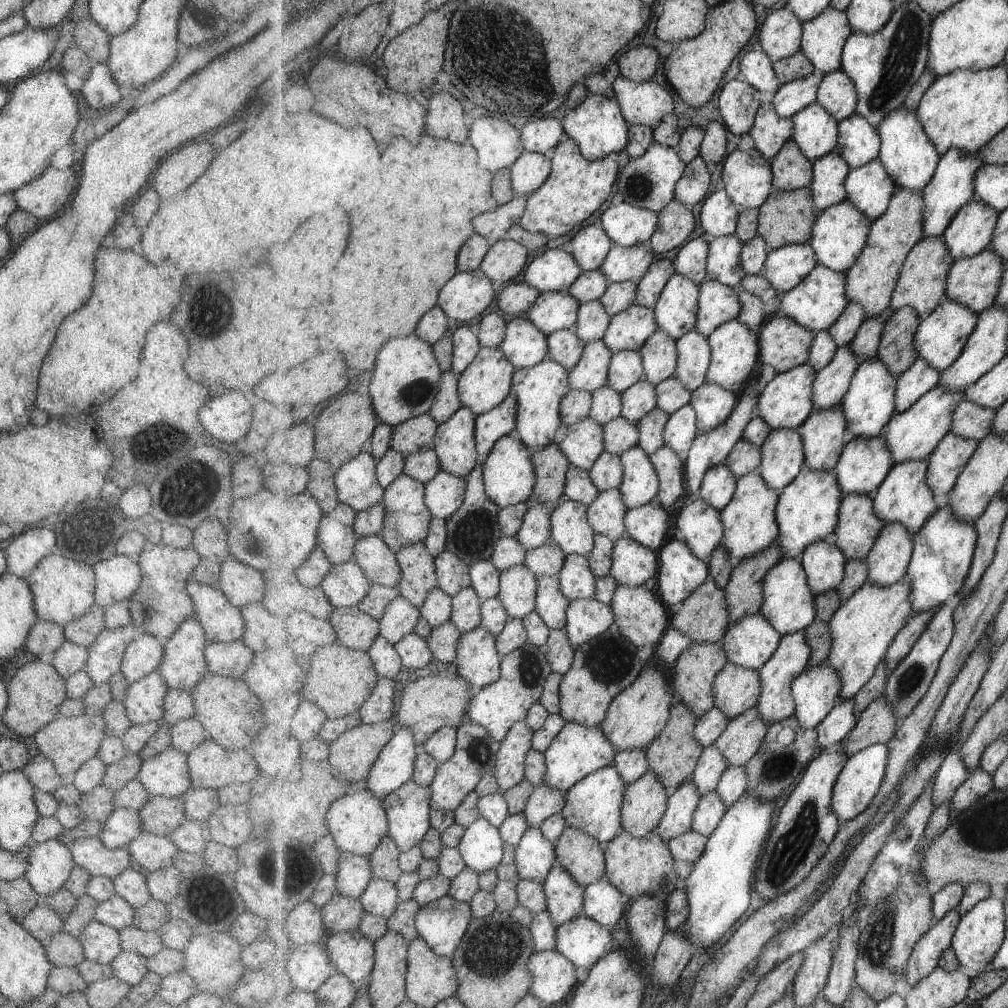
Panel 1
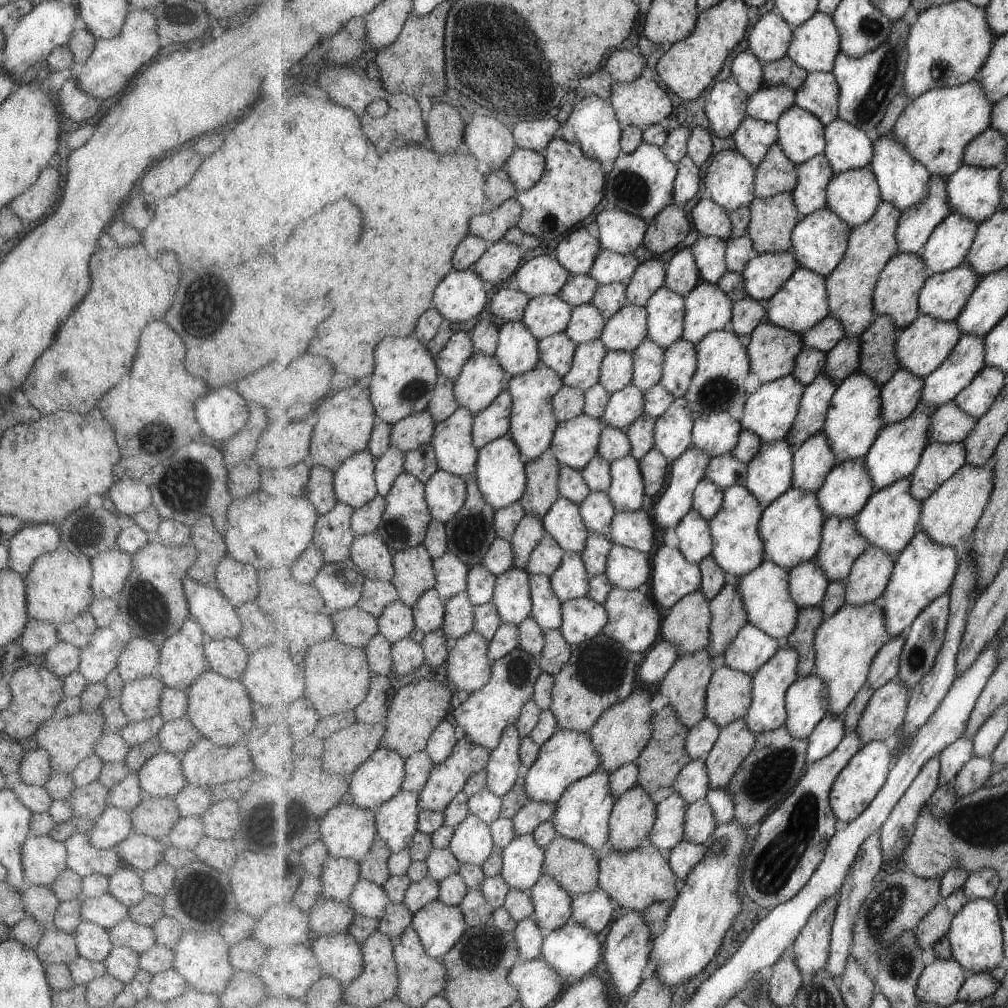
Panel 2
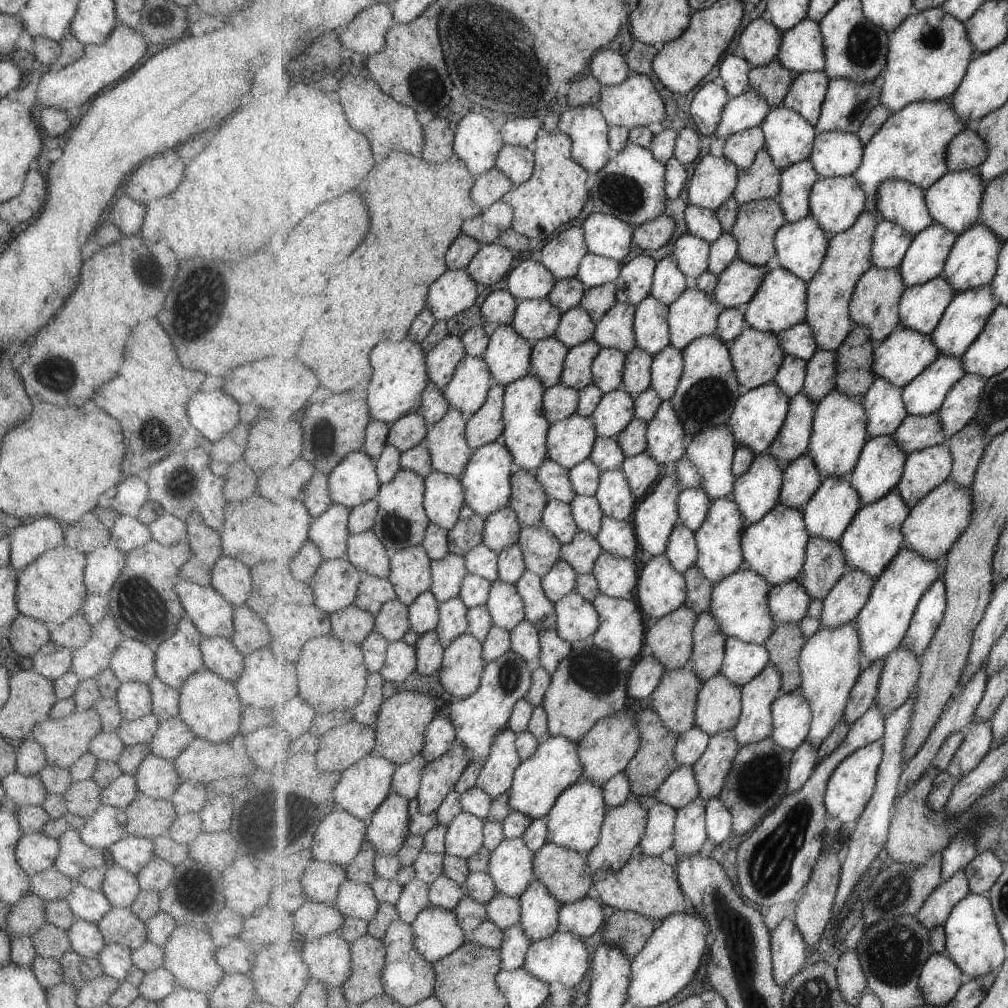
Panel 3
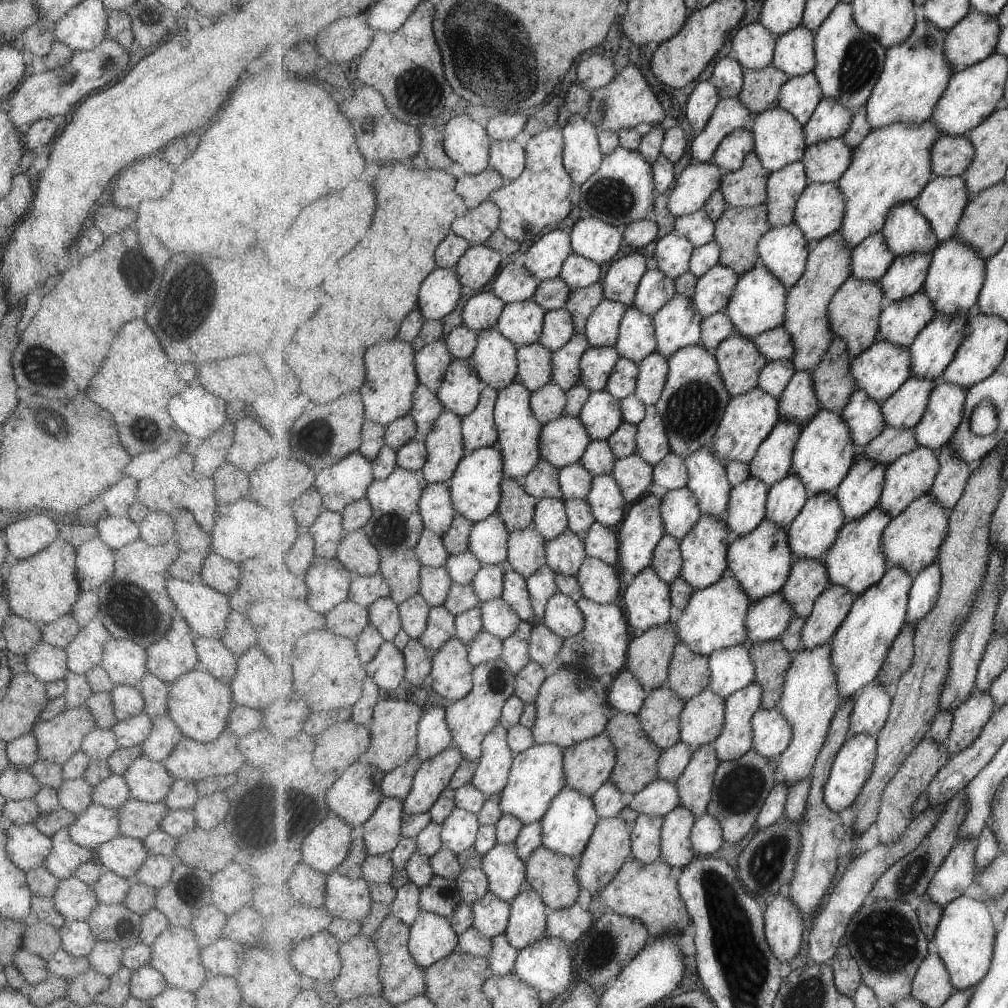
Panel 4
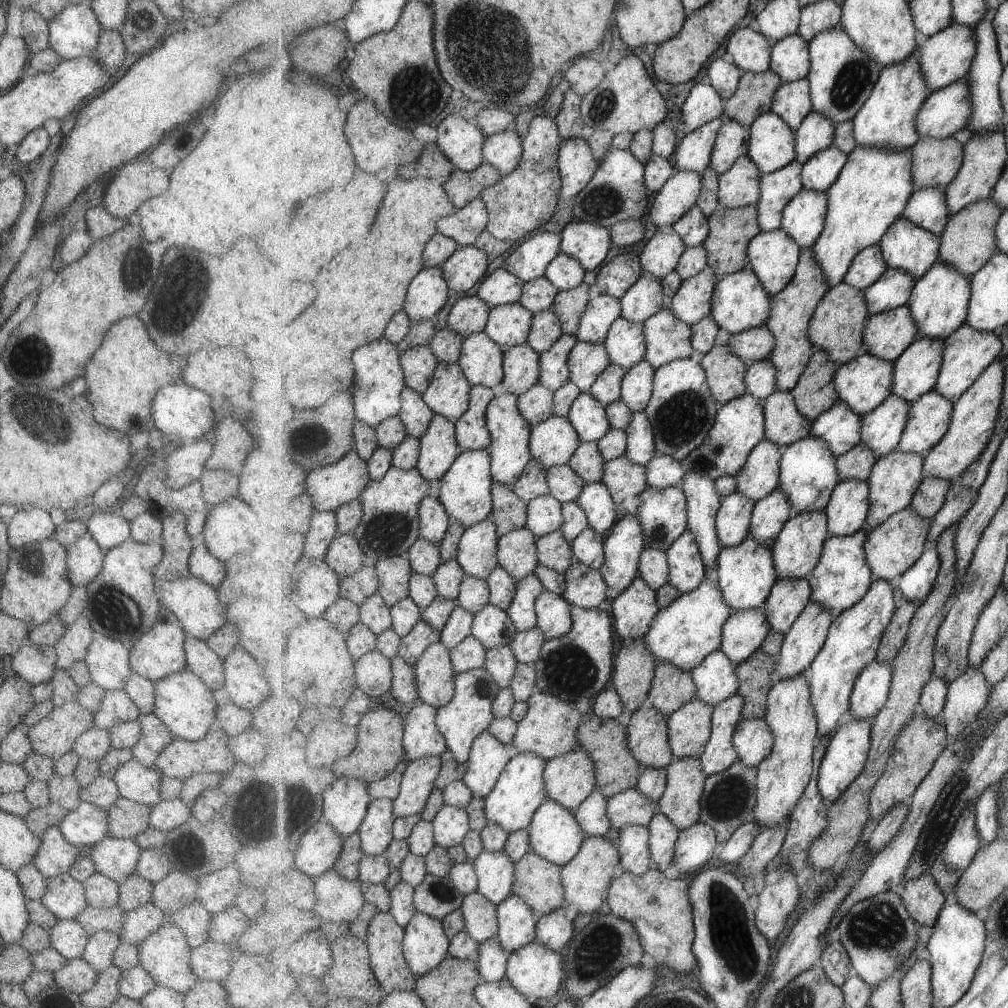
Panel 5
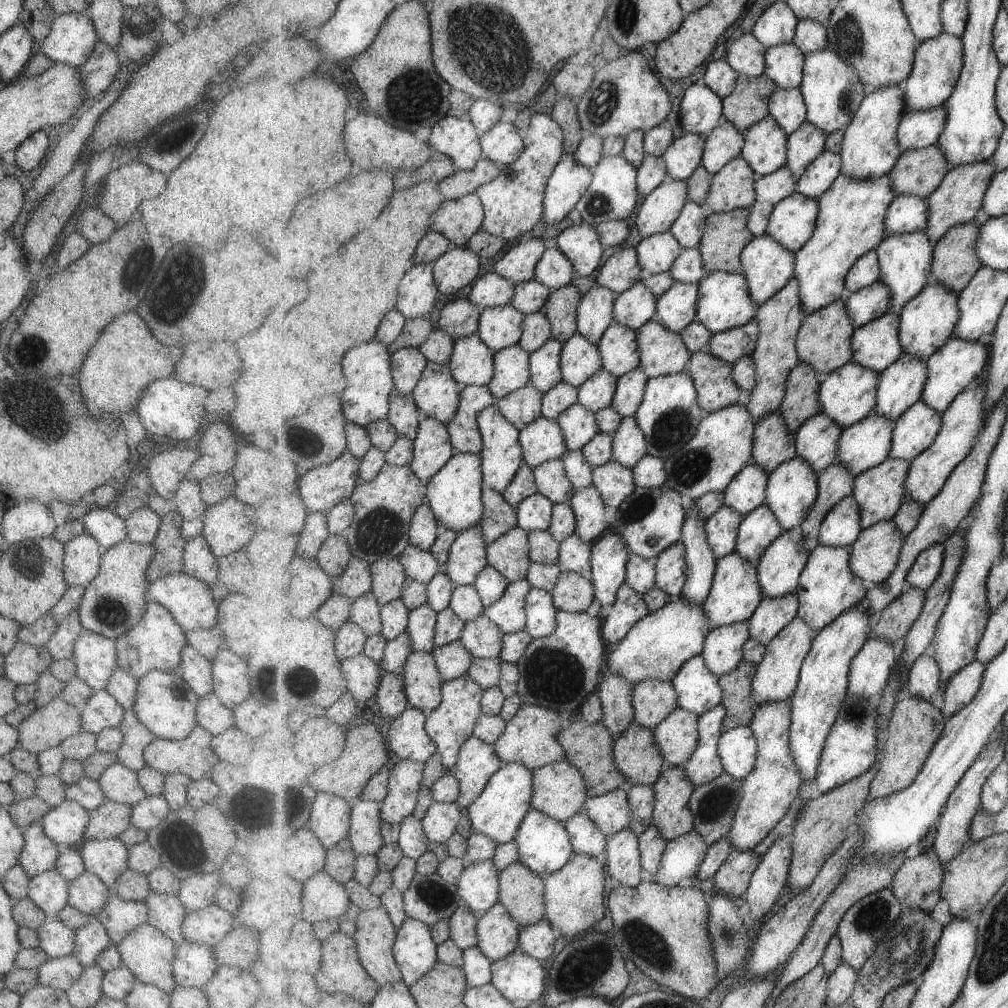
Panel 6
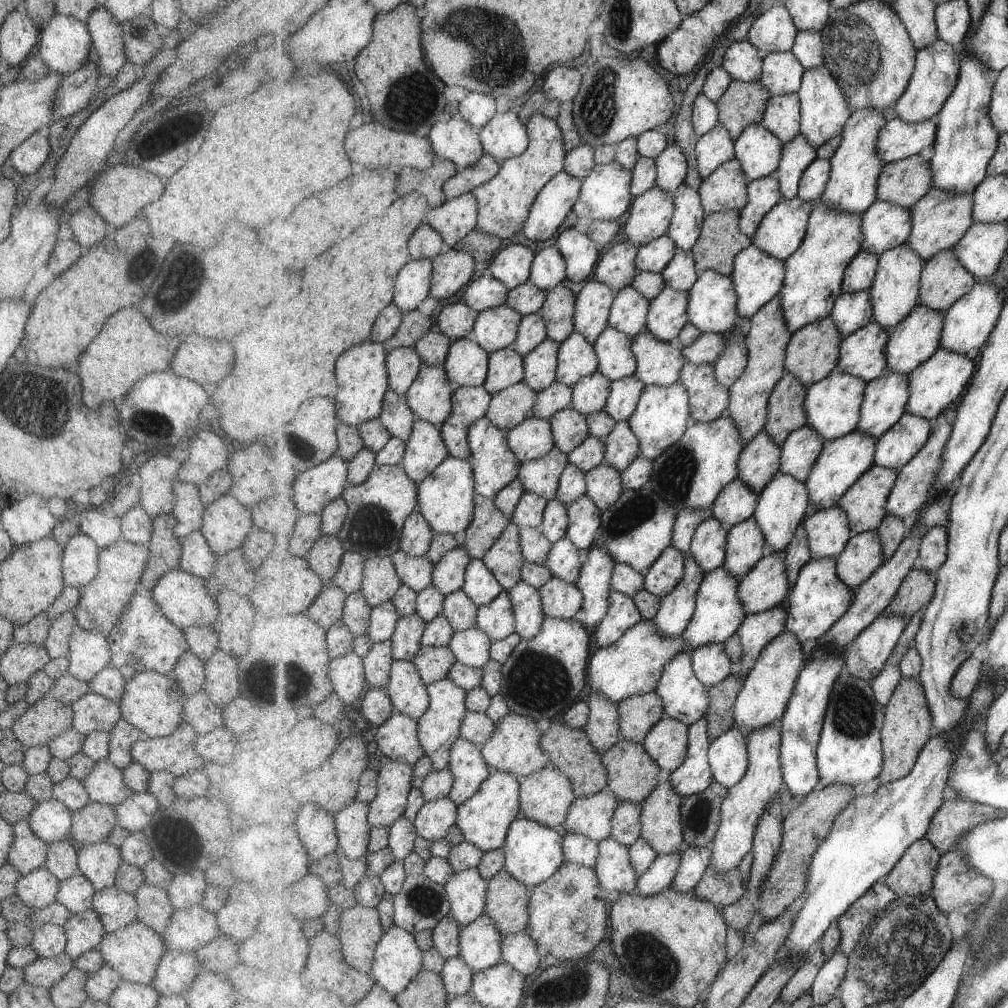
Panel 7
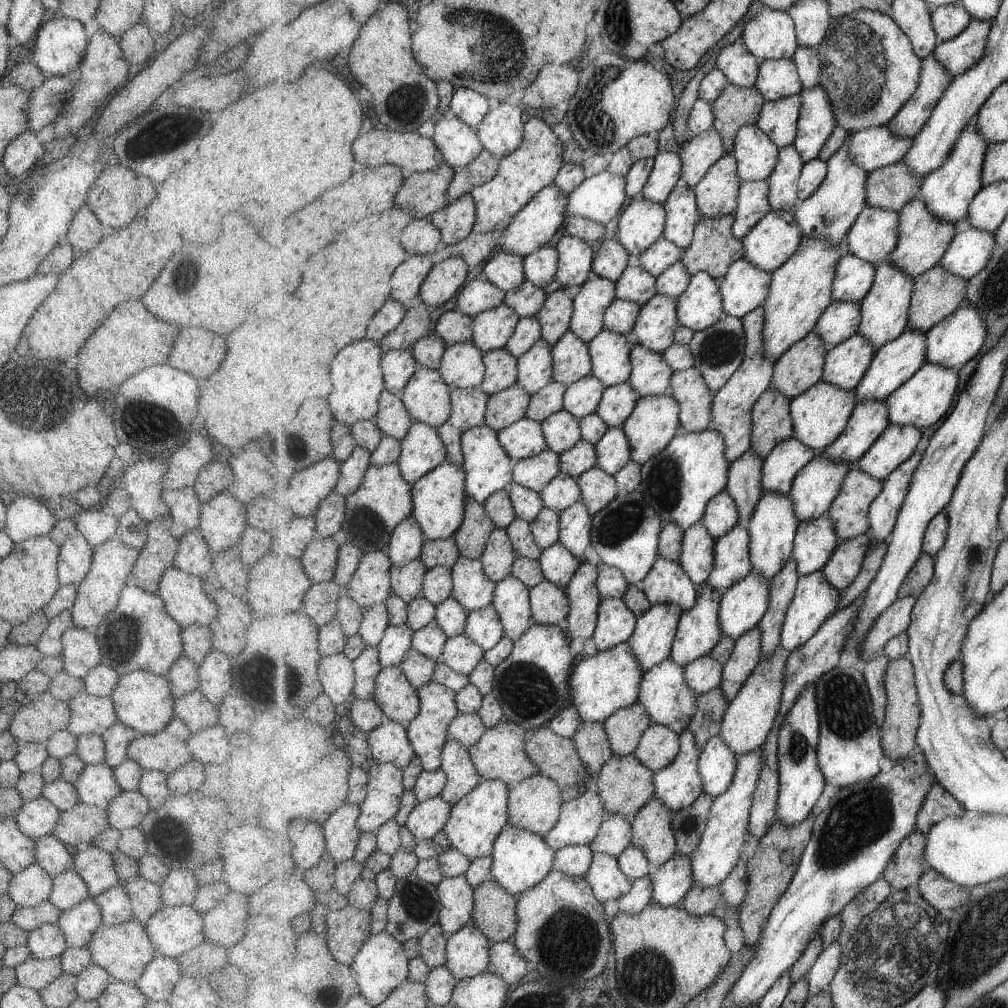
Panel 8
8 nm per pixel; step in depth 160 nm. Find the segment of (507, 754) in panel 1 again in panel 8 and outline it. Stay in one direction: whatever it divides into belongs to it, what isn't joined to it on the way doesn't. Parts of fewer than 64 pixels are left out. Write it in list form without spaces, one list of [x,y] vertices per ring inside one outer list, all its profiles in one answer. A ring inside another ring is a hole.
[[[449,741],[445,744],[441,758],[444,761],[441,769],[448,774],[448,784],[441,797],[453,806],[482,784],[483,778],[473,764],[470,748],[459,742]]]

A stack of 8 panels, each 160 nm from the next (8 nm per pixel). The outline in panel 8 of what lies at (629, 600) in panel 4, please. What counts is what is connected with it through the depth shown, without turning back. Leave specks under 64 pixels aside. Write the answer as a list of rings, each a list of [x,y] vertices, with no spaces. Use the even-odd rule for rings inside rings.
[[[603,599],[594,636],[598,651],[609,650],[628,642],[636,631],[637,618],[623,599]]]

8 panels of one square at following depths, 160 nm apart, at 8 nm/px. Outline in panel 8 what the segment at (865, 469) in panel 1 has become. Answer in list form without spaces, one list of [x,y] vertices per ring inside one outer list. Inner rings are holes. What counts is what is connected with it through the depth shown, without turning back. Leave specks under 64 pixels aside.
[[[753,570],[747,578],[729,588],[721,598],[720,622],[724,636],[739,640],[761,623],[769,611],[772,584]]]

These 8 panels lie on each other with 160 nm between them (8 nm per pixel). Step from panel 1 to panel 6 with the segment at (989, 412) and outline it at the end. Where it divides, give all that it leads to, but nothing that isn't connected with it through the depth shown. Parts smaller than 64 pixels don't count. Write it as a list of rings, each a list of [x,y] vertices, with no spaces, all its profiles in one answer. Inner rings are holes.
[[[841,461],[818,474],[820,491],[812,511],[801,528],[804,532],[806,549],[813,552],[820,545],[820,528],[831,509],[844,498],[854,494],[856,476]]]

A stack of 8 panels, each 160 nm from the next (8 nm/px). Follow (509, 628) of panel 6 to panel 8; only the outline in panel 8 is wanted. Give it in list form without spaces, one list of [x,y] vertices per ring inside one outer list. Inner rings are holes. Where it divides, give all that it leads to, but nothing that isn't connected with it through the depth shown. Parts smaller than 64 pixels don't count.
[[[490,605],[485,609],[471,611],[464,635],[469,636],[475,644],[479,644],[484,652],[497,647],[506,634],[500,613],[495,606]]]

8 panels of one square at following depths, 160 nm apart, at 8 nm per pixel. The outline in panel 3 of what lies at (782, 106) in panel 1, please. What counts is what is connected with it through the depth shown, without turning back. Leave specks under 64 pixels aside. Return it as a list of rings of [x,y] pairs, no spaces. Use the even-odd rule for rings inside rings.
[[[749,89],[744,95],[730,97],[725,104],[721,122],[715,135],[727,141],[730,136],[761,126],[772,110],[772,104],[755,89]]]

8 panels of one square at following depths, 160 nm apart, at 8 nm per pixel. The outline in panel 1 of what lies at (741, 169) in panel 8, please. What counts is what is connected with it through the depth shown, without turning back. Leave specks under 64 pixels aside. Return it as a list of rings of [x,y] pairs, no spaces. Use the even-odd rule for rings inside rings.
[[[817,102],[810,104],[807,108],[798,112],[793,120],[796,130],[793,140],[801,147],[805,156],[808,156],[813,162],[838,150],[840,144],[839,121],[824,105]]]

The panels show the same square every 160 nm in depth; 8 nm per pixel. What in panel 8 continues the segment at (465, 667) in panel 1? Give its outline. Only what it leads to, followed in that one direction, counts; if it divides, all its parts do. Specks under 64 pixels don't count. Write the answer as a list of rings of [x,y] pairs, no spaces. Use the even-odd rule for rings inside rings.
[[[399,665],[382,669],[375,682],[375,702],[383,708],[387,719],[401,722],[408,728],[420,716],[418,690],[409,684],[408,677],[401,672]]]

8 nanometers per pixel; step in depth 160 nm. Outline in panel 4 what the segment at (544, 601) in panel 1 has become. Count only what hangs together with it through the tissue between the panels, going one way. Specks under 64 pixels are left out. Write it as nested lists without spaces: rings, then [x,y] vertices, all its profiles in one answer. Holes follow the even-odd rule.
[[[513,568],[506,572],[502,597],[513,607],[522,621],[532,624],[534,628],[544,624],[544,618],[541,622],[536,619],[526,576]]]

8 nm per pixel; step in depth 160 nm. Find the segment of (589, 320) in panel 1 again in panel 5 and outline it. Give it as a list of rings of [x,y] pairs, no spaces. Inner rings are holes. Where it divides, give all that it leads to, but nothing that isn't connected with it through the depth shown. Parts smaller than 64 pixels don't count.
[[[552,308],[534,316],[532,331],[527,344],[542,353],[553,348],[556,340],[559,340],[563,335],[560,316],[557,316]]]

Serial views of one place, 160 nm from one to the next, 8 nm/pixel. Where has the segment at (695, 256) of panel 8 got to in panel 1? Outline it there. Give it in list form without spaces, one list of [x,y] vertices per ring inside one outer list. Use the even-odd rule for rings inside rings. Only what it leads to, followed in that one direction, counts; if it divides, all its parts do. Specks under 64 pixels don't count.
[[[809,187],[794,191],[777,189],[760,208],[759,235],[765,237],[773,251],[787,245],[809,243],[819,213],[814,205],[813,193]]]

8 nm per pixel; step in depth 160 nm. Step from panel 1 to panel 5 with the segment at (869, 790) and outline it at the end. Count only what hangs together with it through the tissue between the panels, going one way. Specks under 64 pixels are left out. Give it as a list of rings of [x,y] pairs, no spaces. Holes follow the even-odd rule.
[[[847,717],[831,737],[818,776],[818,787],[828,808],[839,800],[839,797],[864,771],[872,747],[872,725],[873,722],[869,719]]]

